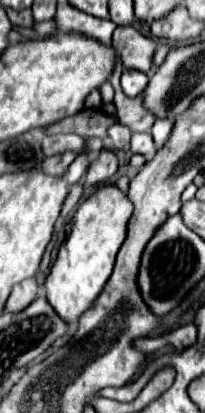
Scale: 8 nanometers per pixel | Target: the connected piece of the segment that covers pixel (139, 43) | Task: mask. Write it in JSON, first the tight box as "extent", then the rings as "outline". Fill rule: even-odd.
{"extent":[113,27,157,71],"outline":[[[117,27],[113,33],[113,47],[127,69],[149,71],[157,43],[143,37],[133,27]]]}

